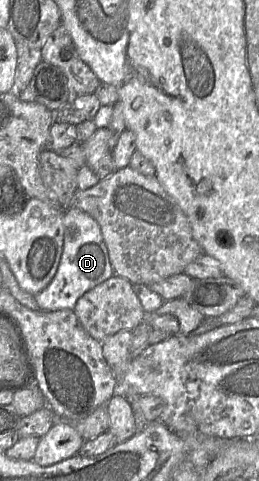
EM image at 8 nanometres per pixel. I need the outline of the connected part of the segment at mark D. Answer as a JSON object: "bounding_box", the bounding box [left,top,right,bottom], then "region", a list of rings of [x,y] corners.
{"bounding_box":[34,207,114,311],"region":[[[71,207],[63,217],[63,250],[51,282],[34,295],[41,311],[74,310],[77,300],[87,291],[114,275],[108,249],[99,224],[88,213]]]}

